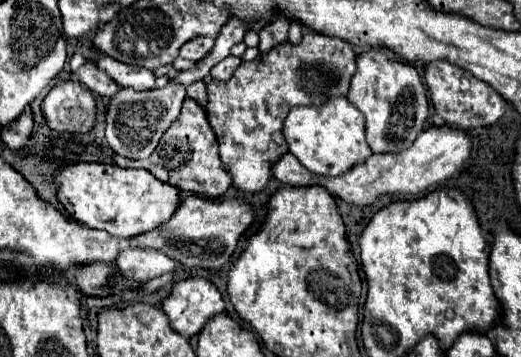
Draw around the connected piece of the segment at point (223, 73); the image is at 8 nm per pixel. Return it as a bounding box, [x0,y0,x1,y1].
[210,55,242,81]

